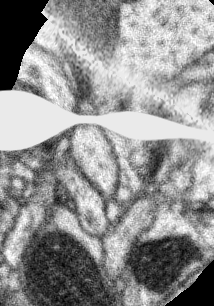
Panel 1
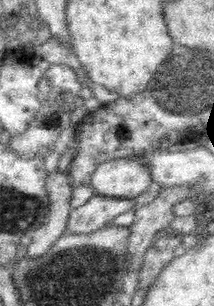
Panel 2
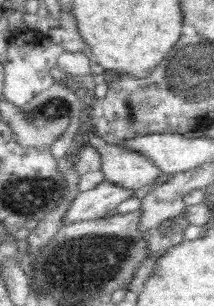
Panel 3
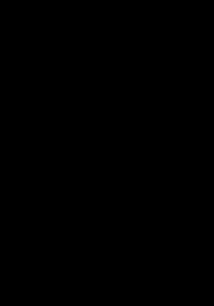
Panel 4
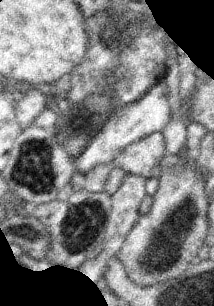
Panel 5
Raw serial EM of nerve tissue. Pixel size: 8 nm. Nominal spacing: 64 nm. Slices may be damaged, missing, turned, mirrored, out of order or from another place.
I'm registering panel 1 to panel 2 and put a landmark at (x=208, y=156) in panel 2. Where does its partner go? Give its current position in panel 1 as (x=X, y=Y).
(x=43, y=54)

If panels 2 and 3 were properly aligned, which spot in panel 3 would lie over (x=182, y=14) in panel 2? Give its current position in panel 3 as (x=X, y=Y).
(x=194, y=3)

